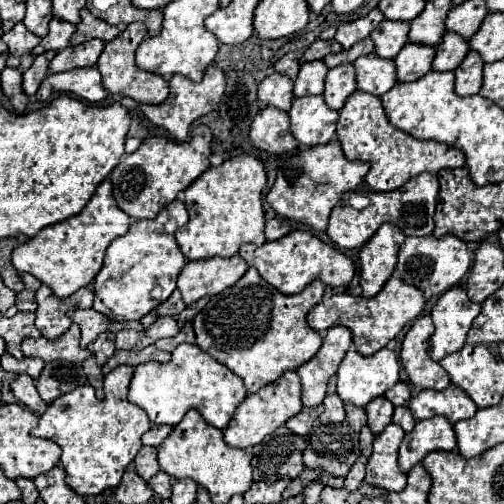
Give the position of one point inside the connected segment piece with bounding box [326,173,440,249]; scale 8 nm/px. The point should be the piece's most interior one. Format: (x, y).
(411, 207)

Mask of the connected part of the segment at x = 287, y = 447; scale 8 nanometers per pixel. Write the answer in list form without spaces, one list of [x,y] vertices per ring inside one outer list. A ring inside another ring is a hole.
[[[286,425],[278,427],[270,437],[266,437],[260,445],[254,447],[252,453],[252,477],[254,481],[262,481],[272,485],[282,477],[296,479],[302,465],[302,451],[306,443],[300,435],[292,433]]]

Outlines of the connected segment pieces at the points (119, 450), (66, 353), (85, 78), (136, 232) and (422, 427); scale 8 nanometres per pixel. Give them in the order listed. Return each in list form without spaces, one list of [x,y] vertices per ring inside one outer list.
[[[118,365],[104,381],[104,399],[96,399],[90,385],[78,387],[56,401],[52,401],[46,413],[40,417],[34,437],[50,439],[62,449],[62,465],[68,473],[68,485],[78,495],[98,495],[104,489],[116,487],[122,479],[126,467],[134,461],[142,443],[140,437],[152,427],[146,411],[128,401],[128,385],[132,379],[134,367]]]
[[[76,323],[58,339],[26,339],[22,343],[22,353],[26,357],[38,357],[42,361],[70,361],[70,363],[80,363],[90,357],[88,349],[80,347],[80,329]]]
[[[86,67],[86,69],[74,69],[74,71],[64,71],[64,73],[54,73],[48,75],[38,93],[38,101],[48,101],[56,93],[72,93],[80,99],[86,99],[90,103],[102,101],[108,93],[102,87],[102,77],[96,67]]]
[[[174,199],[158,217],[138,219],[130,225],[128,233],[116,237],[104,257],[104,265],[94,279],[94,309],[112,317],[112,321],[142,319],[146,313],[166,301],[176,289],[176,279],[186,265],[186,257],[176,245],[174,231],[188,223],[186,205]]]
[[[436,415],[432,419],[416,423],[414,431],[404,435],[398,465],[402,473],[408,473],[430,451],[454,451],[454,449],[456,449],[456,435],[452,423],[446,417]]]

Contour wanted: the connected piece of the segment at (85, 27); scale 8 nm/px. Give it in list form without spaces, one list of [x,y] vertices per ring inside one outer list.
[[[88,9],[80,11],[80,23],[76,25],[74,35],[70,37],[70,45],[80,45],[90,39],[102,39],[102,41],[112,41],[120,33],[118,27],[106,25],[102,19],[94,17]]]

